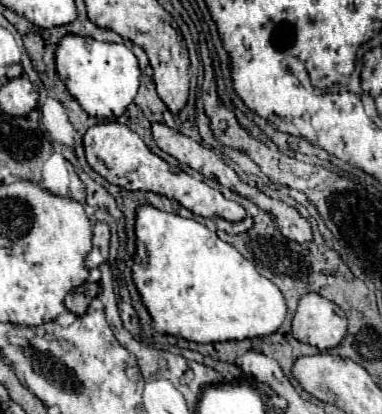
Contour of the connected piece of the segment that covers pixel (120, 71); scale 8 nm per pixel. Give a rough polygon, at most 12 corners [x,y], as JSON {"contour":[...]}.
{"contour":[[66,34],[56,74],[94,118],[124,114],[140,86],[124,44]]}

